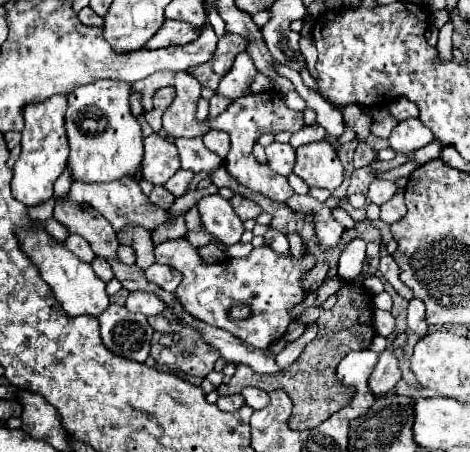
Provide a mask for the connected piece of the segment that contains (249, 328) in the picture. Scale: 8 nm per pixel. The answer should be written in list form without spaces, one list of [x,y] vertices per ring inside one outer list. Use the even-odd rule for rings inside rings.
[[[184,238],[158,244],[154,248],[154,254],[158,264],[168,264],[182,272],[182,284],[176,290],[176,298],[180,300],[188,314],[210,326],[232,332],[236,338],[246,338],[246,342],[252,344],[254,348],[268,348],[288,330],[290,322],[294,320],[290,316],[290,310],[296,304],[304,302],[306,298],[302,278],[316,264],[316,258],[308,252],[304,252],[300,258],[294,258],[292,254],[274,252],[270,246],[254,248],[250,256],[240,260],[228,258],[218,264],[202,264],[198,250],[192,248],[190,242]],[[236,302],[252,306],[250,318],[246,320],[228,318],[228,310]]]

